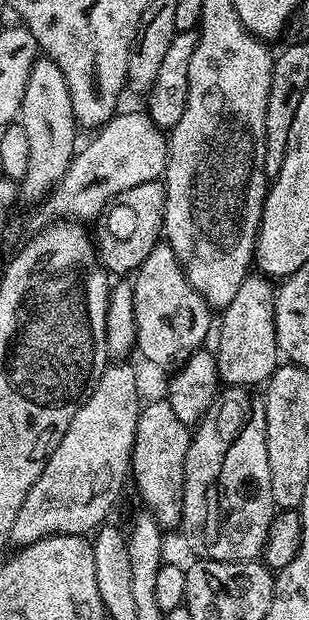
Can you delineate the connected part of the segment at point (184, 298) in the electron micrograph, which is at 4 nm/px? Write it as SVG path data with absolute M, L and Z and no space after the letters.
M158 259L146 260L134 275L135 350L160 367L175 368L203 348L206 333L214 325L214 311L192 288L179 262L159 263Z

